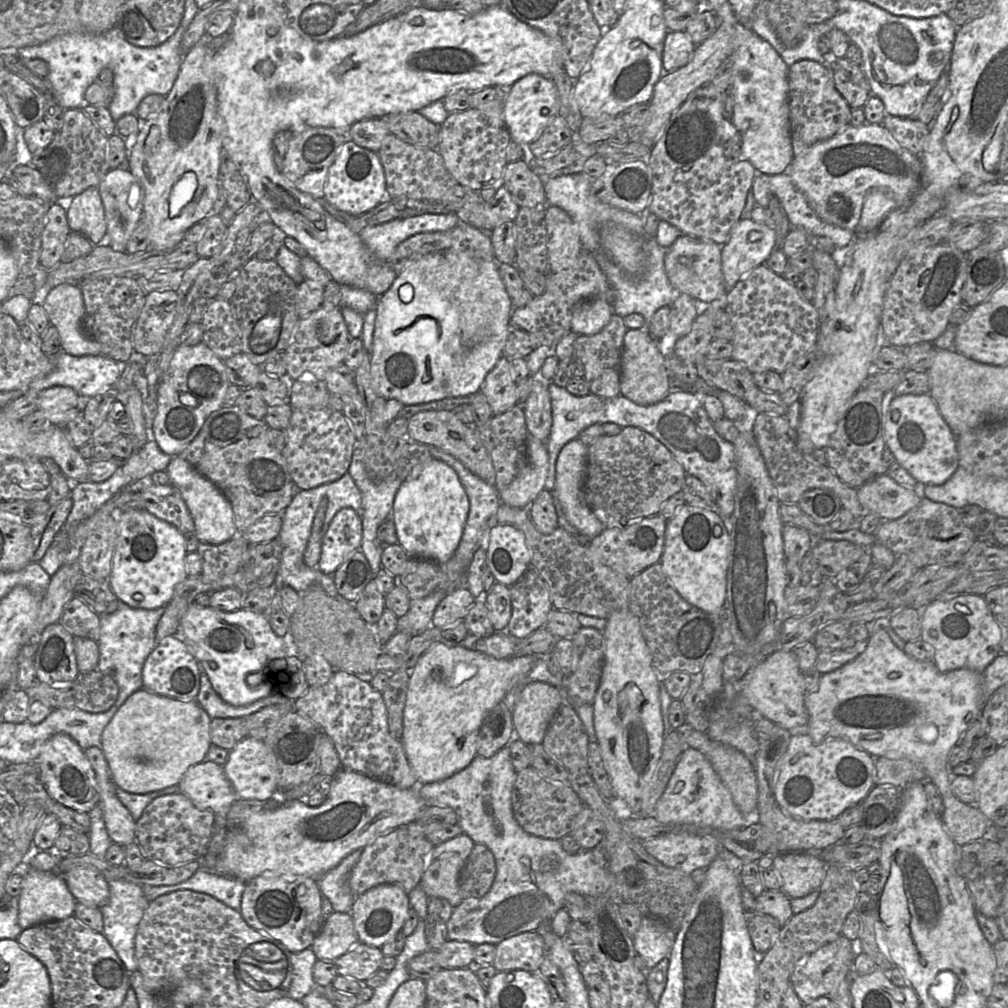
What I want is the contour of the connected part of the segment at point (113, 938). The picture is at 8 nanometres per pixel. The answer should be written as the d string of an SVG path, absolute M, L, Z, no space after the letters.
M114 879L109 883L109 899L101 906L103 915L103 935L124 963L126 969L131 973L138 970L135 952L135 937L138 925L149 905L141 885L125 879Z

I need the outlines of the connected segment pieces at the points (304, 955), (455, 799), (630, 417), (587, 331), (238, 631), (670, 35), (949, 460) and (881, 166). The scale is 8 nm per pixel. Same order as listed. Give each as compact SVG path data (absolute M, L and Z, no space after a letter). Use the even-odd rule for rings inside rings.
M306 948L291 955L292 982L288 990L288 996L302 1000L316 986L313 978L313 967L317 957L311 948Z
M508 746L501 748L490 758L478 755L461 771L435 782L419 784L418 794L426 805L451 807L458 816L457 825L475 844L487 846L494 855L496 875L489 891L481 898L463 899L452 912L447 922L448 938L454 941L467 941L478 946L483 943L497 945L505 939L523 932L536 931L564 908L564 898L569 892L584 897L607 895L610 887L610 873L594 859L593 851L581 850L578 853L566 852L560 840L542 838L525 832L517 823L512 811L512 790L516 779Z
M553 382L548 383L548 391L551 398L552 406L552 427L546 446L549 454L549 470L545 482L544 490L548 490L554 498L554 505L558 516L558 524L568 533L579 539L584 544L590 544L592 538L581 534L566 519L563 509L558 498L554 494L556 483L556 461L561 449L570 441L576 439L578 435L586 428L594 424L615 423L621 427L638 427L661 442L673 455L675 460L683 467L687 475L691 475L699 479L708 493L712 497L715 510L724 519L729 519L734 511L735 491L737 483L736 457L733 444L723 439L713 428L713 423L709 420L702 401L703 399L690 392L672 391L664 400L650 406L638 405L623 395L614 398L602 398L600 396L589 393L586 396L575 396L567 391L564 387L559 387Z
M595 298L577 303L573 309L571 332L577 335L594 335L610 321L613 307L607 298Z
M192 602L181 619L177 638L185 643L196 661L202 663L217 694L233 706L248 705L276 692L272 681L265 675L265 667L269 661L284 656L301 656L288 636L280 637L274 633L263 613L246 609L224 612Z
M668 31L662 51L662 67L673 72L686 65L692 57L696 44L686 31Z
M929 393L895 396L885 410L883 434L898 463L925 485L944 484L959 467L957 437Z
M882 124L847 125L834 136L795 156L788 173L819 218L854 231L870 190L889 189L896 206L908 204L920 188L922 161L892 137Z

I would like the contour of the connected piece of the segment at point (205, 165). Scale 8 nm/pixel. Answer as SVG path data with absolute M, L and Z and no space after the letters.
M204 35L199 43L184 54L173 88L165 96L156 114L141 121L135 143L128 155L128 170L145 188L143 216L149 228L149 249L164 251L177 246L191 226L211 214L217 198L227 125L218 111L217 88L205 73L205 65L213 59L215 52L210 48L214 38Z

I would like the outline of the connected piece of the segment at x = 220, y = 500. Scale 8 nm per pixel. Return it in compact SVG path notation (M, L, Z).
M179 456L171 459L166 472L171 479L172 485L179 489L193 517L195 524L194 533L200 542L221 544L238 535L234 523L232 505L213 482Z

